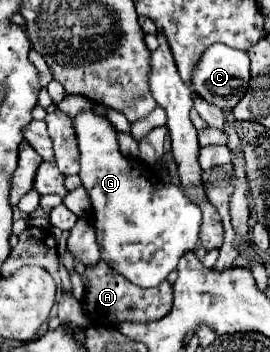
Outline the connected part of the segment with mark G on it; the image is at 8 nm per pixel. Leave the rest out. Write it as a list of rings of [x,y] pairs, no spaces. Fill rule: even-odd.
[[[85,110],[73,120],[81,150],[79,178],[93,206],[93,226],[101,260],[141,288],[161,284],[177,268],[179,258],[193,250],[201,224],[201,210],[175,184],[155,180],[149,170],[125,158],[117,148],[117,134],[107,118]]]

